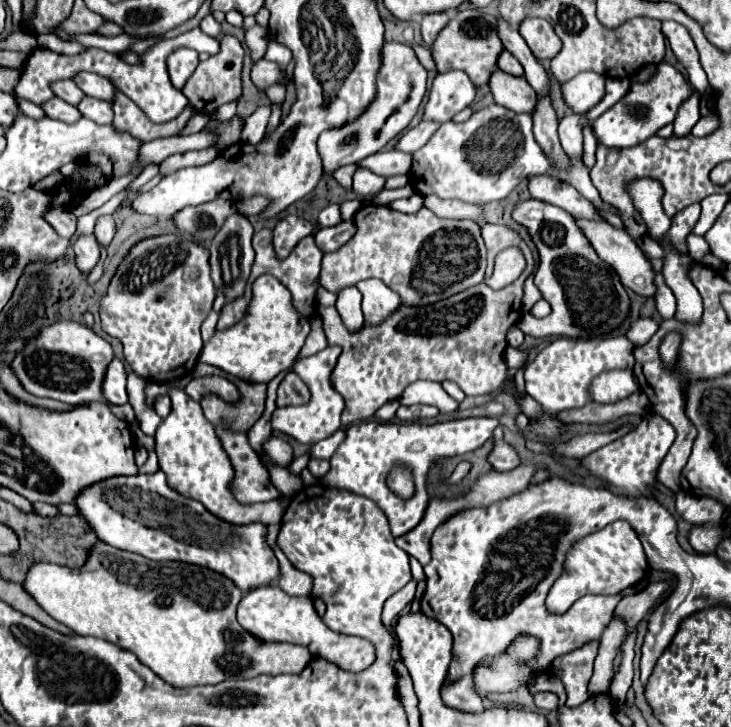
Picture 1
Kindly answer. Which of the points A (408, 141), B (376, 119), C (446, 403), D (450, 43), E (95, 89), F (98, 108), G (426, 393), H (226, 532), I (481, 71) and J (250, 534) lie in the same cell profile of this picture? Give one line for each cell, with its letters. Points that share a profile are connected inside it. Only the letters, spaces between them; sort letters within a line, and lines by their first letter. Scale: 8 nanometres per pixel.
A
B
C G
D I
E
F
H J

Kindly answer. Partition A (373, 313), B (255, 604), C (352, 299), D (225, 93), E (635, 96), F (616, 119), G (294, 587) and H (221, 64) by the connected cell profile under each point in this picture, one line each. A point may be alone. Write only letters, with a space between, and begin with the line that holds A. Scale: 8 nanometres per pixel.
A
B
C
D H
E F
G

